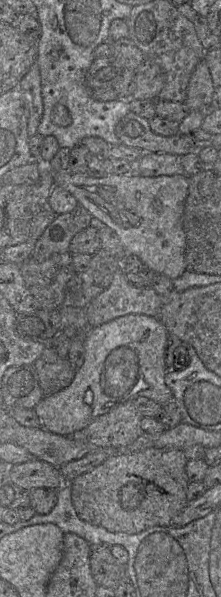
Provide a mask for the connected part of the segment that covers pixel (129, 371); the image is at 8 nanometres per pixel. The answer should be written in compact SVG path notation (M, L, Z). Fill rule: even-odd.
M128 314L84 333L84 362L75 370L72 383L61 391L44 396L34 407L41 426L52 433L70 436L85 429L95 418L125 402L147 397L160 405L173 400L165 383L165 354L169 333L159 318Z

